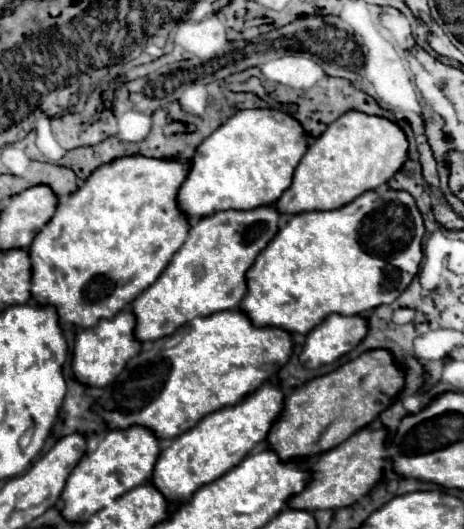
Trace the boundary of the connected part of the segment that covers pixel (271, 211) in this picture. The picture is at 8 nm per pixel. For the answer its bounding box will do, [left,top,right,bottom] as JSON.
[132,206,280,342]

